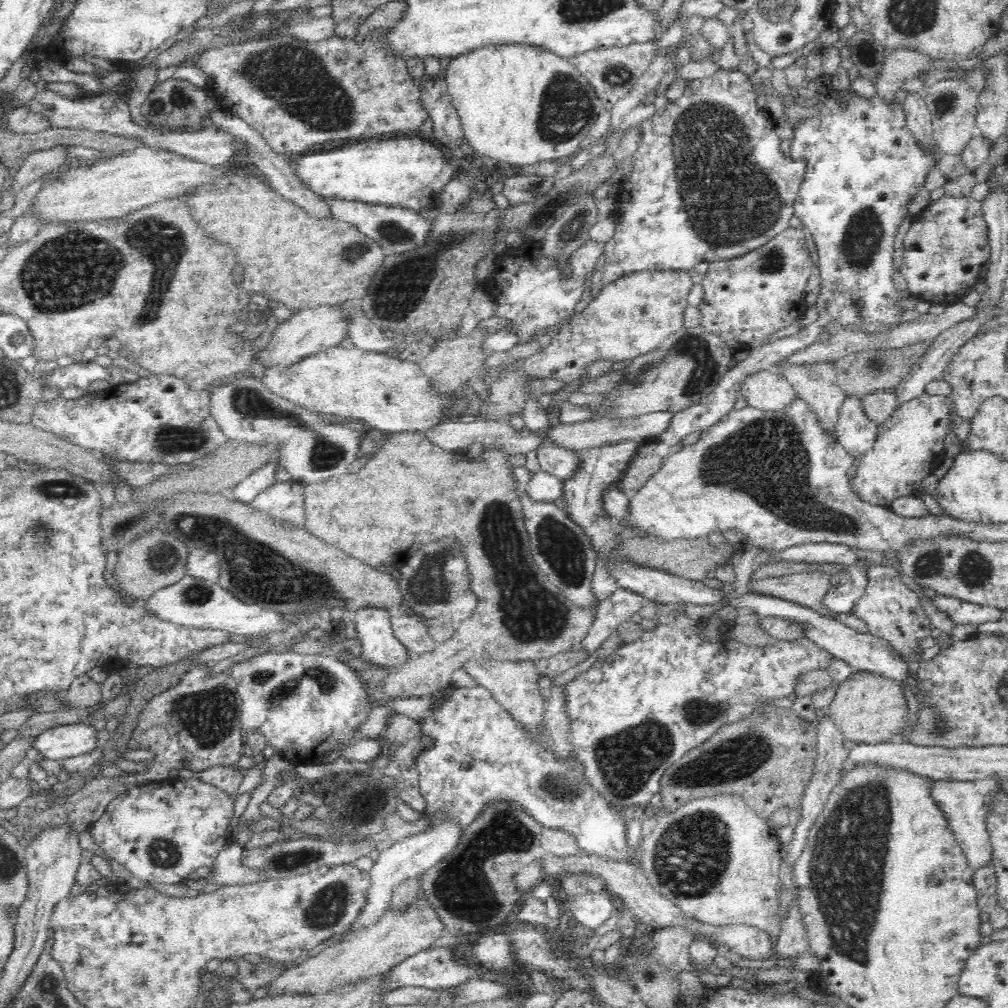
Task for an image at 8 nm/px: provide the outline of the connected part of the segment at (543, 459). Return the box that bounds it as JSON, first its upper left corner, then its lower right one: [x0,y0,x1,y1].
[536,438,580,480]

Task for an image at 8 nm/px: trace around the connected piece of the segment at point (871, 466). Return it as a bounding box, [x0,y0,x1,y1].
[851,393,957,506]

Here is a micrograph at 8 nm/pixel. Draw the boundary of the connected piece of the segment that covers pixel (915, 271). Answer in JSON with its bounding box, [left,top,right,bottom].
[900,194,991,306]

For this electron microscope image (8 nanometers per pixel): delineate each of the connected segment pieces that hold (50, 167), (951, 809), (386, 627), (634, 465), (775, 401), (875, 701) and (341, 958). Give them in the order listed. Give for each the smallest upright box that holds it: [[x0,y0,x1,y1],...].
[[11,145,68,195],[932,780,994,872],[353,608,409,673],[620,443,665,491],[741,370,797,410],[827,671,908,745],[269,896,446,995]]

